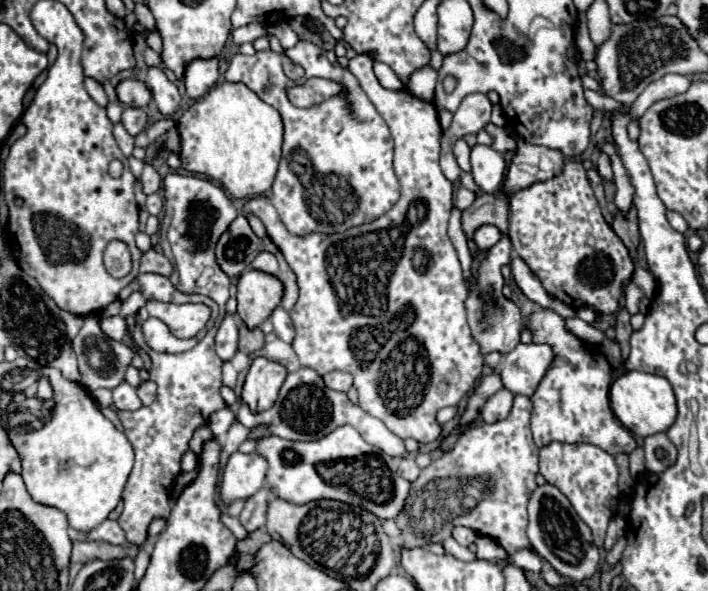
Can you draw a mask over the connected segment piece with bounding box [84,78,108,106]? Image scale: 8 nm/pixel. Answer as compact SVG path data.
M86 78L84 84L86 84L86 92L92 96L92 100L94 100L96 104L100 104L100 106L108 106L108 96L106 96L104 88L102 88L96 80Z

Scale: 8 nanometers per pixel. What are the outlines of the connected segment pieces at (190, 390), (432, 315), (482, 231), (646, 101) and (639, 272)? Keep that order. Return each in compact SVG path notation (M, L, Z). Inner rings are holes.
M136 320L132 338L136 346L142 348L152 360L150 380L156 382L158 390L156 400L150 406L134 412L116 412L124 426L124 434L136 452L136 464L122 492L124 510L118 518L118 524L130 544L142 546L146 542L148 526L154 518L170 518L170 488L180 474L182 456L190 450L188 442L192 440L192 434L208 422L210 414L228 408L228 404L218 392L222 386L222 360L214 352L216 330L218 326L210 328L208 334L188 352L160 354L150 350L150 346L144 342L140 322Z
M358 54L348 62L348 70L358 78L362 90L368 94L368 98L382 114L392 132L396 144L394 170L402 186L400 204L394 204L390 212L368 224L354 226L344 234L332 234L332 236L316 232L308 236L290 234L280 222L278 212L268 196L258 196L248 200L244 212L254 214L264 222L268 236L284 252L286 262L290 264L290 268L298 278L300 298L290 310L290 316L296 328L292 348L298 354L300 364L314 368L320 376L332 370L350 372L354 376L354 388L358 390L360 396L358 404L362 410L382 420L386 428L396 436L400 436L402 440L414 438L420 444L430 444L436 442L442 434L442 426L436 420L438 410L444 406L458 404L466 394L474 390L484 368L484 358L478 350L476 340L470 336L466 310L464 310L468 286L464 282L458 254L448 238L448 220L452 214L454 186L440 172L438 164L440 138L442 138L438 110L432 102L412 96L406 88L386 90L378 82L372 64L374 62L370 56ZM420 252L422 252L422 266L418 268L414 264L414 258Z
M492 224L480 226L480 228L476 230L476 234L474 234L474 242L476 242L476 246L478 246L482 252L486 252L488 248L492 248L500 238L502 238L500 230L498 230L496 226L492 226Z
M666 74L660 80L648 84L648 88L638 96L638 100L628 108L630 120L638 120L654 102L664 100L664 98L672 98L676 94L686 92L690 86L690 80L686 76L680 74Z
M638 266L638 268L634 270L632 282L644 292L646 298L654 298L654 294L656 294L656 280L654 280L654 276L652 276L648 270L644 270L644 268Z

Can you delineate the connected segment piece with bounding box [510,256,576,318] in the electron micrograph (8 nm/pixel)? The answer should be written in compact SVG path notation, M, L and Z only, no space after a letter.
M514 256L514 258L512 258L510 268L512 268L512 274L514 274L516 284L520 286L520 290L522 290L532 302L540 304L542 308L554 310L554 312L560 314L562 318L574 318L574 316L576 316L576 312L574 312L570 306L564 306L564 302L552 298L552 296L544 290L544 286L542 286L542 282L538 280L538 276L528 268L528 264L526 264L520 256Z

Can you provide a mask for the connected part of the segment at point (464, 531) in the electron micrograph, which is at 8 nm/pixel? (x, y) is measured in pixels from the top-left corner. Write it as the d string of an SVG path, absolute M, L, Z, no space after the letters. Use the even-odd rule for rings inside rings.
M458 526L458 528L452 530L452 536L454 536L454 540L456 540L458 544L462 544L462 546L470 546L470 544L476 540L478 534L476 534L474 530L468 530L468 528Z

